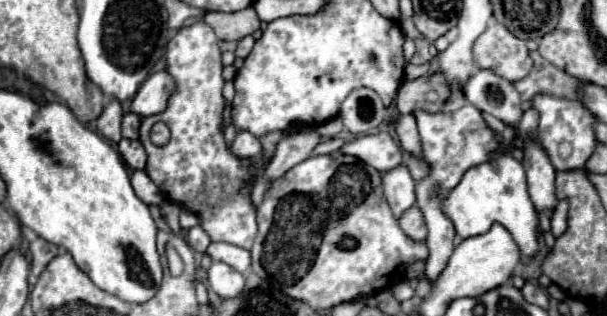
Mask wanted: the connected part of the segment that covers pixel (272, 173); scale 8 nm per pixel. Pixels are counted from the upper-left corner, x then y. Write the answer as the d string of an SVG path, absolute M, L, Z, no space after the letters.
M316 131L310 133L294 133L294 135L284 135L282 141L276 147L274 159L264 171L264 179L272 183L274 179L282 177L288 169L294 165L302 163L312 155L312 149L320 143L320 135Z

